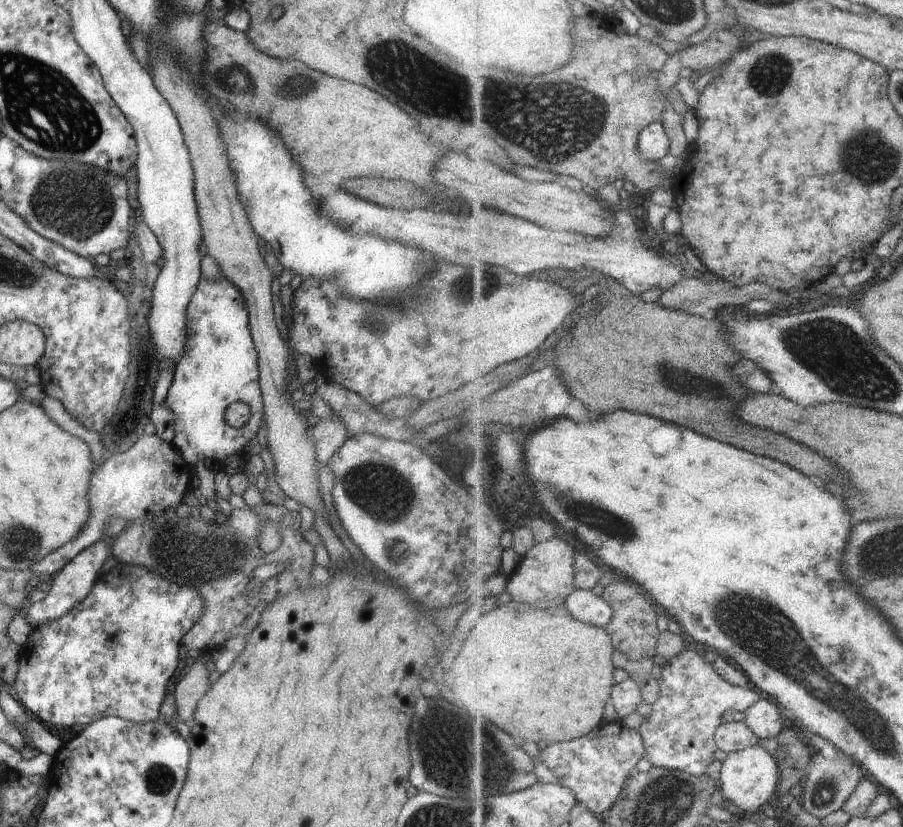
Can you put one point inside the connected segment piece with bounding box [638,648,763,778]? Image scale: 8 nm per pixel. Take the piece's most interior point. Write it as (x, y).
(680, 734)

